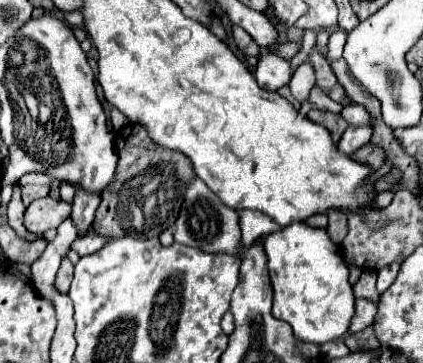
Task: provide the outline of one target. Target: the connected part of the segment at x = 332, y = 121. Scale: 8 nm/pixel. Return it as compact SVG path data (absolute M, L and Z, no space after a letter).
M313 109L313 111L309 111L307 117L311 117L315 123L321 123L323 127L327 127L331 131L335 141L339 141L343 131L347 129L347 121L341 115L335 115L335 113L329 113L329 111L317 111L317 109Z

